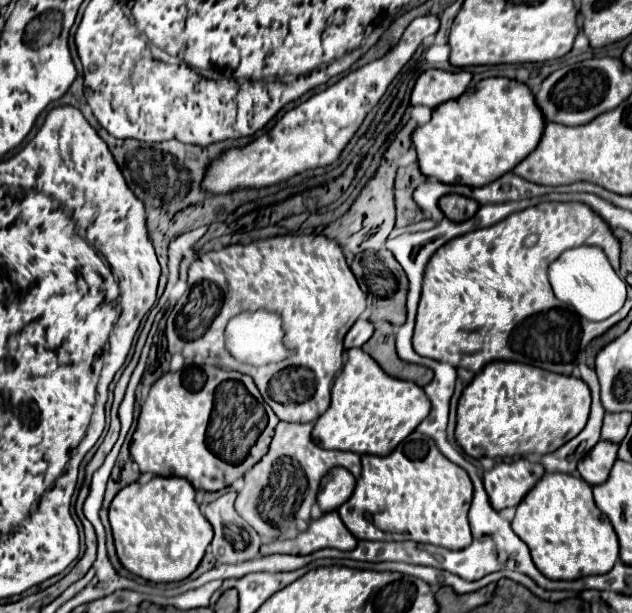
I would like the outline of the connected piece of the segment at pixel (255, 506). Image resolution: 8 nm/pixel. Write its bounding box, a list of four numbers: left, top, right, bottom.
[235,422,361,540]

